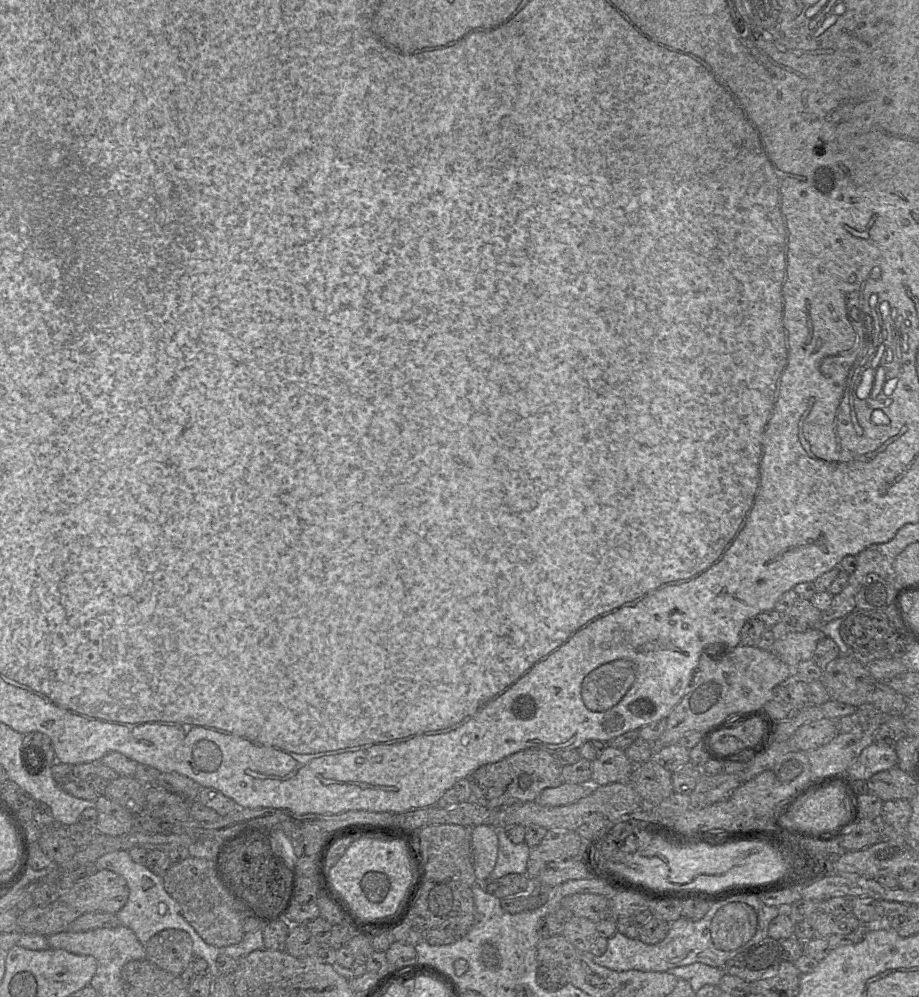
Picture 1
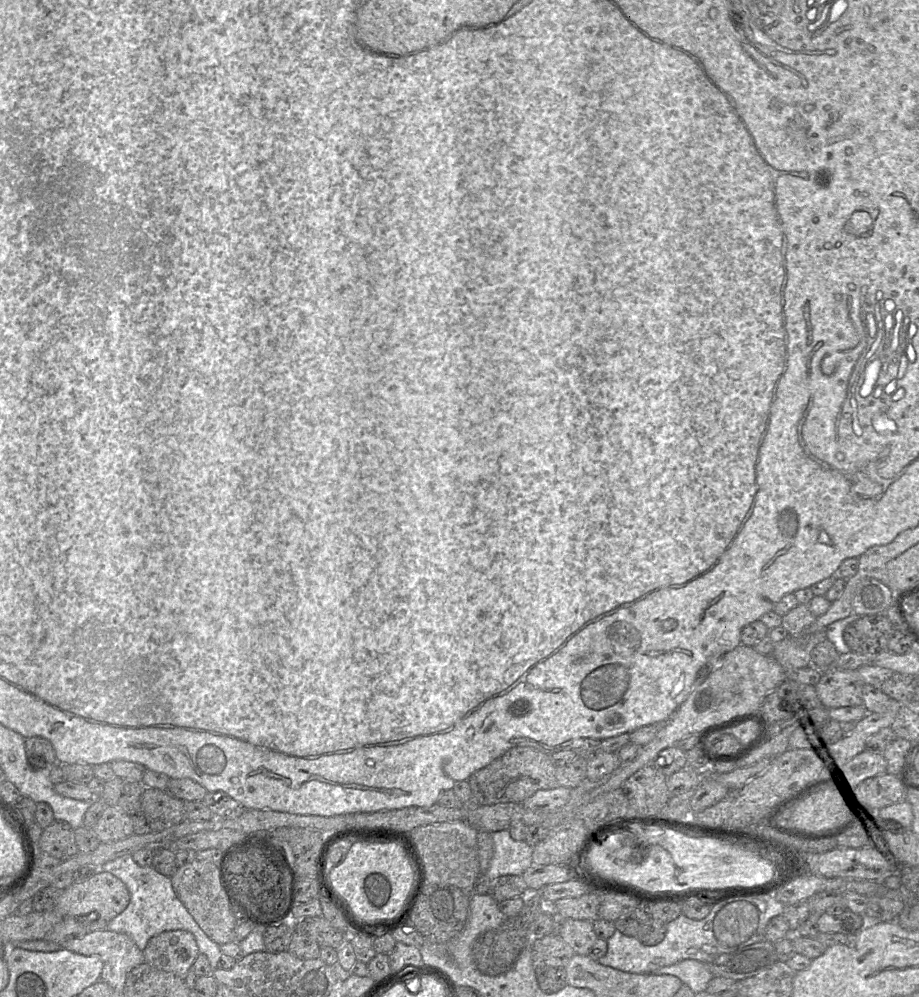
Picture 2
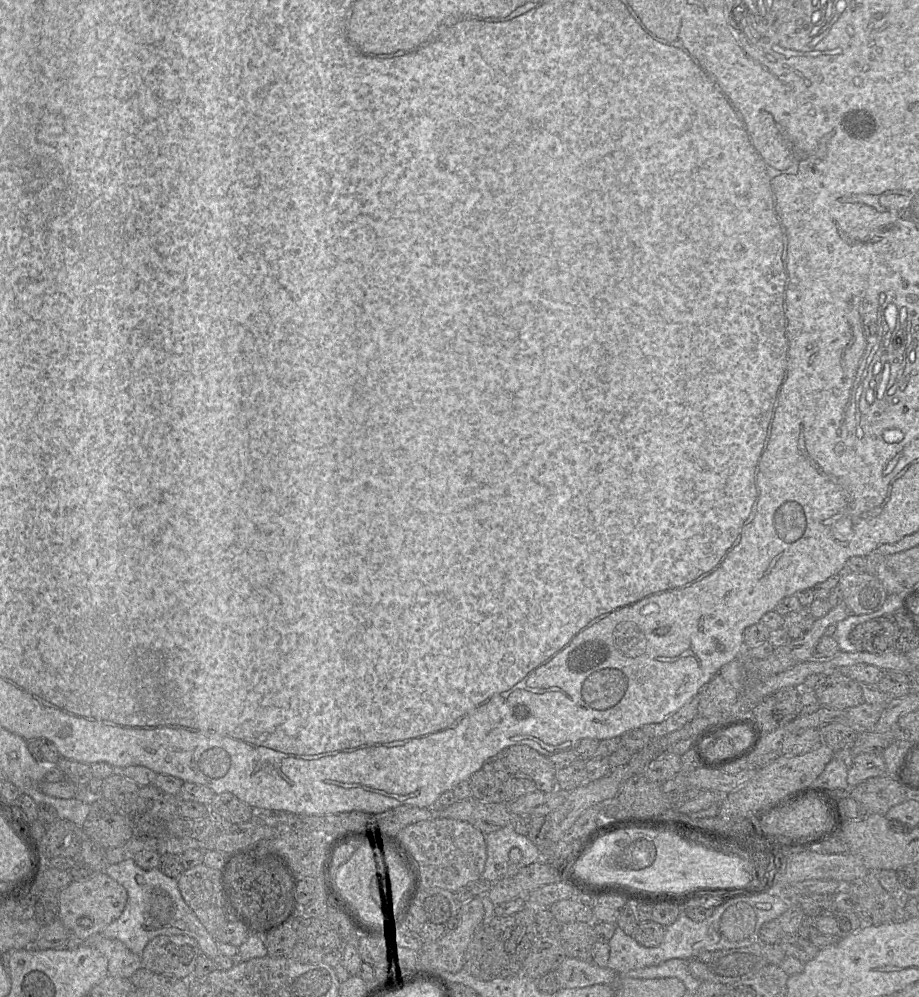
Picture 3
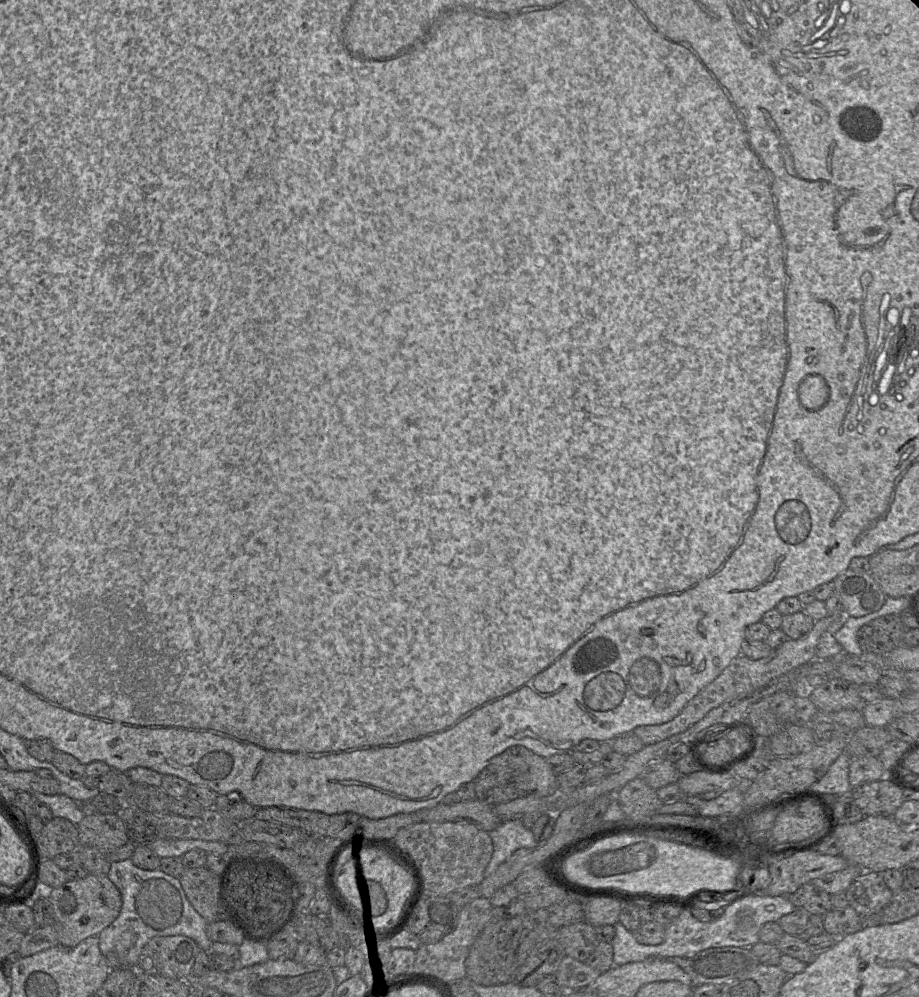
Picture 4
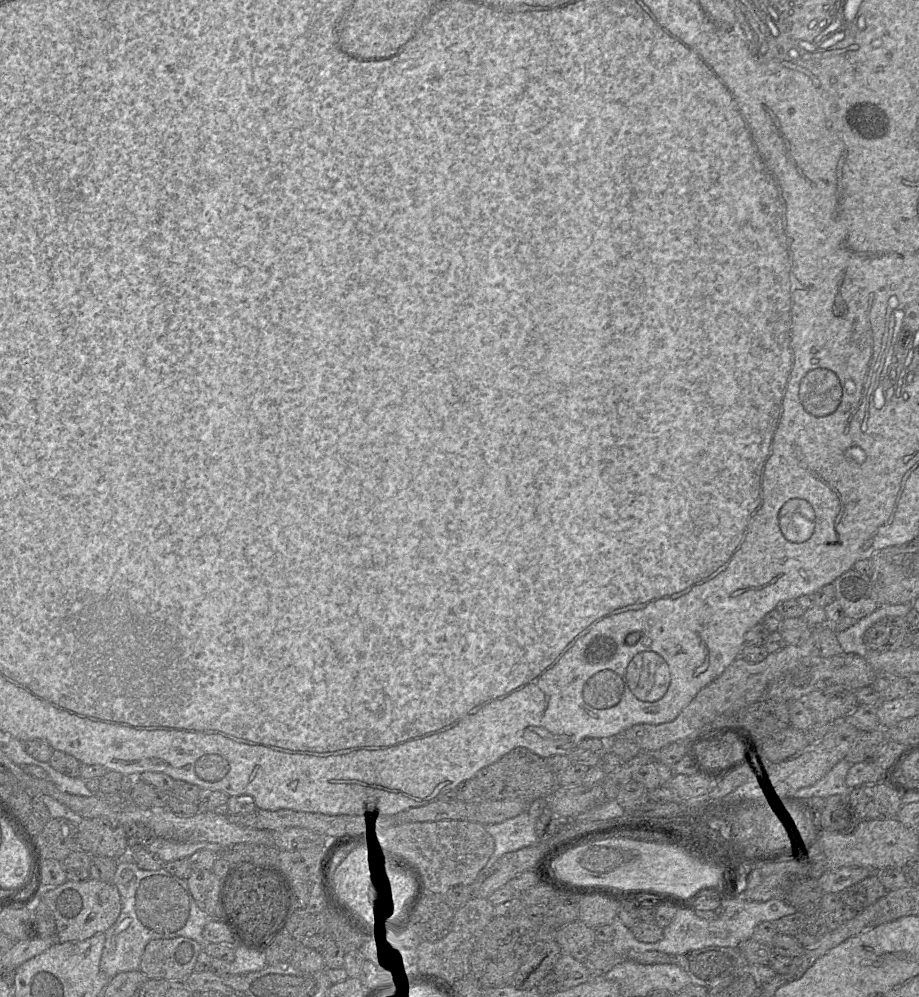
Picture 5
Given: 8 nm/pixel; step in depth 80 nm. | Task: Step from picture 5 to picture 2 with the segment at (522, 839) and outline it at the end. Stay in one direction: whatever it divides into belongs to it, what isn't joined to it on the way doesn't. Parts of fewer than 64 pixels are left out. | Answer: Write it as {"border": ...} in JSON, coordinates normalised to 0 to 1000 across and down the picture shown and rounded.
{"border":[[[554,832],[535,836],[536,859],[527,876],[532,882],[540,883],[548,878],[565,878],[579,867],[580,850],[571,844],[559,843]]]}

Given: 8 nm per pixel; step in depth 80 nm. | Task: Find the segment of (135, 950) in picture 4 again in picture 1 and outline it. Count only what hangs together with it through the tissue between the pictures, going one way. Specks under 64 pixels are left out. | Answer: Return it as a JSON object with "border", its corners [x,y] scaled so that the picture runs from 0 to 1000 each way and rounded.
{"border":[[[127,853],[113,857],[103,864],[103,868],[106,873],[126,875],[137,883],[140,891],[139,904],[126,918],[131,928],[143,932],[157,950],[166,938],[180,932],[197,932],[207,938],[211,960],[220,960],[227,967],[227,978],[232,981],[240,978],[236,970],[240,951],[224,946],[202,924],[196,908],[181,895],[177,879],[170,878],[159,868],[146,865],[140,853]]]}

